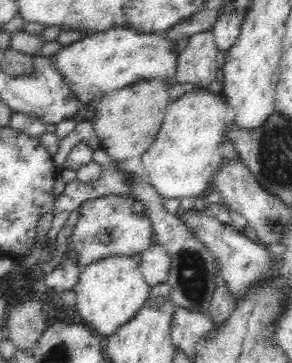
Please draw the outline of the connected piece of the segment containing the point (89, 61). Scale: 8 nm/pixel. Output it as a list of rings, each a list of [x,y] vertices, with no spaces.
[[[115,27],[102,33],[89,33],[61,47],[53,55],[53,65],[75,98],[89,104],[93,100],[100,101],[111,91],[149,78],[160,78],[172,86],[179,49],[180,46],[173,48],[171,41],[163,34],[145,34],[127,27]]]

